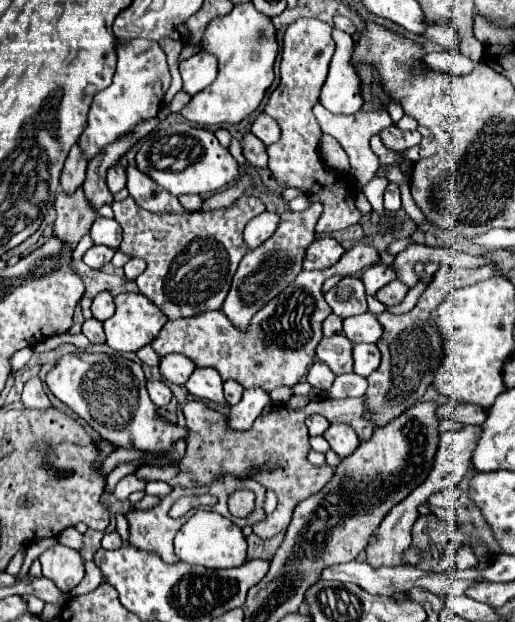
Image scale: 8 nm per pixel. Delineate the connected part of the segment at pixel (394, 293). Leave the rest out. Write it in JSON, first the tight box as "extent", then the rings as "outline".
{"extent":[375,280,409,306],"outline":[[[393,280],[393,282],[389,282],[387,286],[383,286],[375,296],[377,296],[377,300],[379,300],[381,304],[385,304],[385,306],[395,306],[395,304],[399,304],[399,302],[405,298],[407,290],[409,290],[409,288],[407,288],[401,280]]]}

